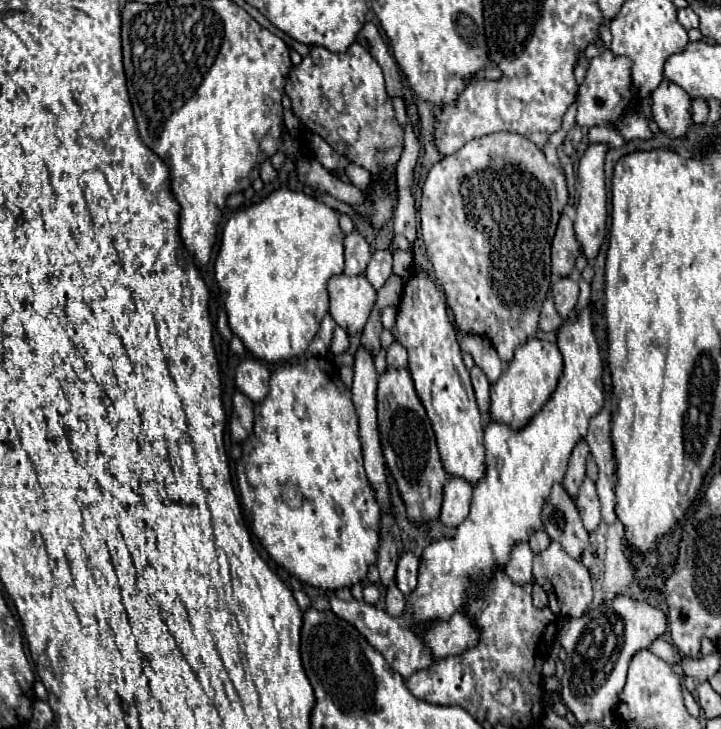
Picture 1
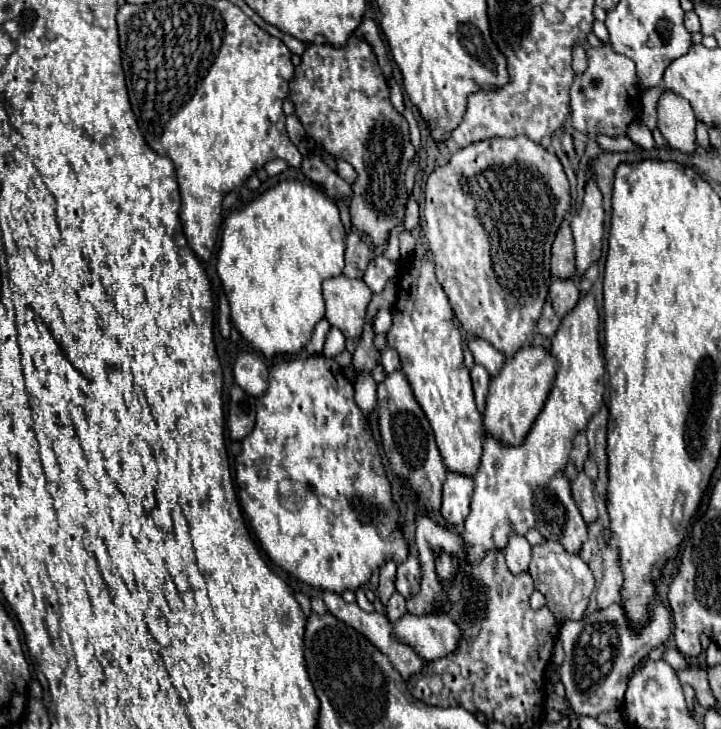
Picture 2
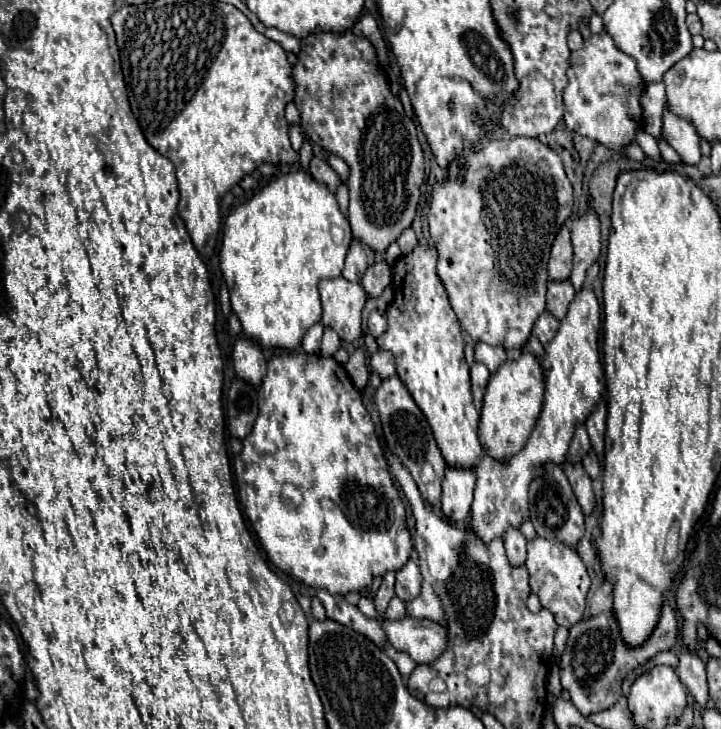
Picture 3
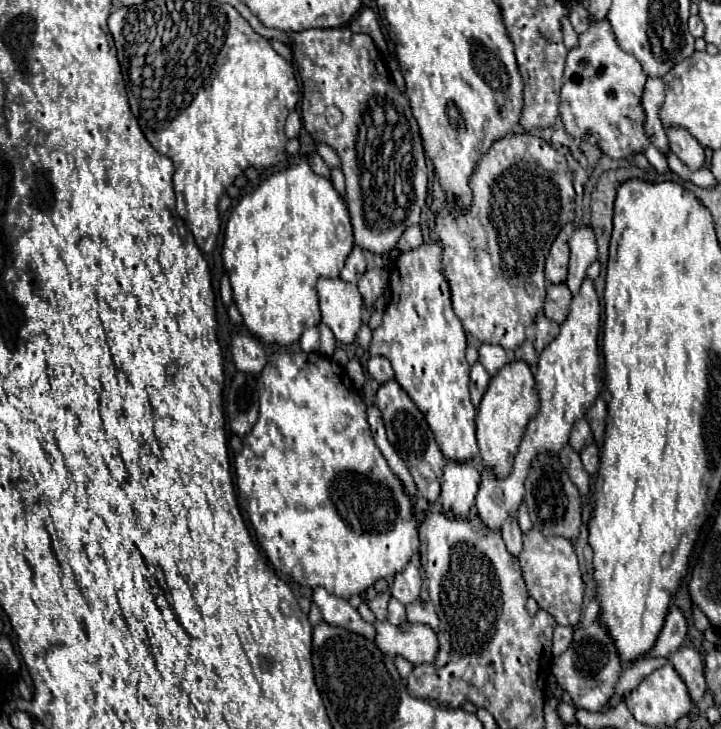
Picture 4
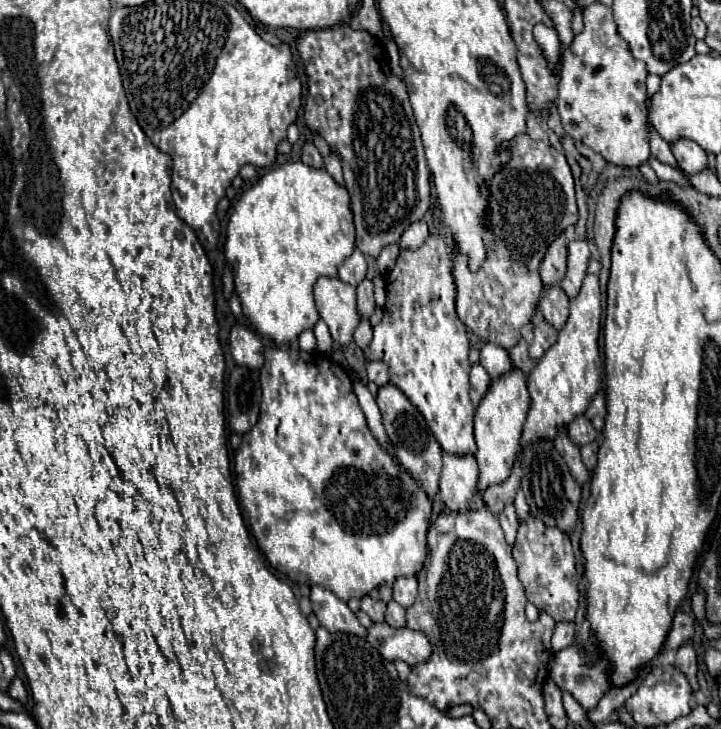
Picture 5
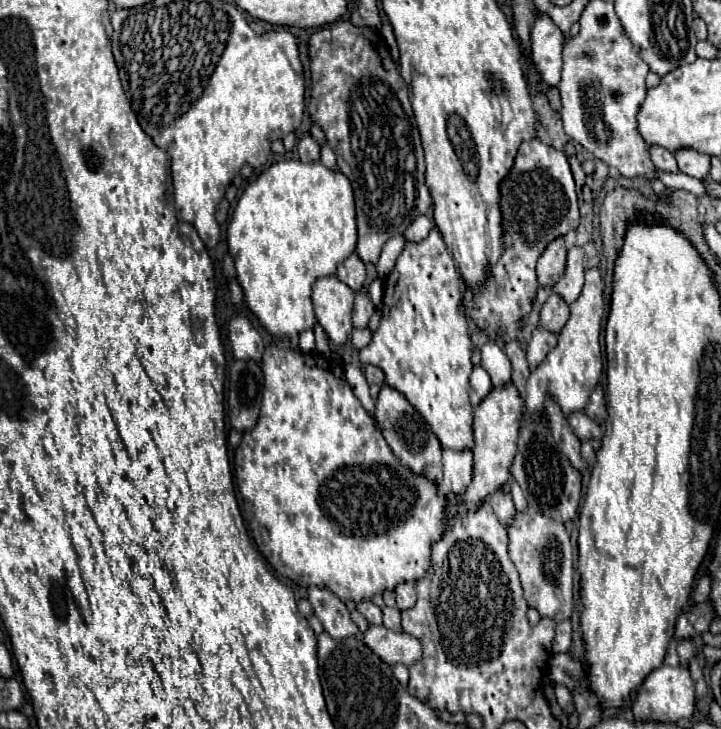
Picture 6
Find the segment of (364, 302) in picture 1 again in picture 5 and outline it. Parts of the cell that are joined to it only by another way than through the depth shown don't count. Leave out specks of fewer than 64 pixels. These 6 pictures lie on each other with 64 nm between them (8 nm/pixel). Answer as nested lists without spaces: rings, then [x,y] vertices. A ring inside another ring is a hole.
[[[318,278],[314,298],[320,318],[328,324],[334,342],[350,344],[360,324],[356,308],[356,288],[338,278]]]

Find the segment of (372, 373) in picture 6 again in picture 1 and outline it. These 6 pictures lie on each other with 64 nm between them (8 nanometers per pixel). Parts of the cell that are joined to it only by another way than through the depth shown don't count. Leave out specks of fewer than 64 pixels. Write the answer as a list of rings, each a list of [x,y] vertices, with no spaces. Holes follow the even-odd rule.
[[[392,342],[392,346],[388,348],[388,354],[386,354],[386,362],[392,368],[404,368],[404,366],[408,366],[406,348],[400,342]]]

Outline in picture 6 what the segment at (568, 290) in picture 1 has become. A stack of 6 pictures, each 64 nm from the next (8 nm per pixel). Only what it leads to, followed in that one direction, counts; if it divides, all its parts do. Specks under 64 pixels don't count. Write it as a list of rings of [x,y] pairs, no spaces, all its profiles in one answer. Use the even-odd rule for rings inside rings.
[[[552,292],[540,310],[540,324],[550,332],[558,334],[564,328],[568,316],[570,316],[568,304],[556,292]]]

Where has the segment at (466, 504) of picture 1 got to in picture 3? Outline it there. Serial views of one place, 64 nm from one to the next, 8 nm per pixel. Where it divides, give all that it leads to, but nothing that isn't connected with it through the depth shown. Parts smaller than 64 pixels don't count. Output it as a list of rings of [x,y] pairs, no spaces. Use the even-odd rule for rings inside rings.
[[[446,468],[446,478],[442,482],[442,512],[450,522],[460,524],[470,516],[474,486],[476,486],[474,470]]]

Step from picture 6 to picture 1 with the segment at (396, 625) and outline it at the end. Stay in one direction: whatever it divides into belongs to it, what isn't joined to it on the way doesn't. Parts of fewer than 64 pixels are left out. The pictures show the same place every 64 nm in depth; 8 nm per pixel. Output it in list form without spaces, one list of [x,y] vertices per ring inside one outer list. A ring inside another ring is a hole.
[[[392,584],[392,586],[386,590],[386,610],[388,610],[388,614],[400,616],[400,612],[404,612],[404,604],[406,604],[404,594],[398,590],[396,584]]]

